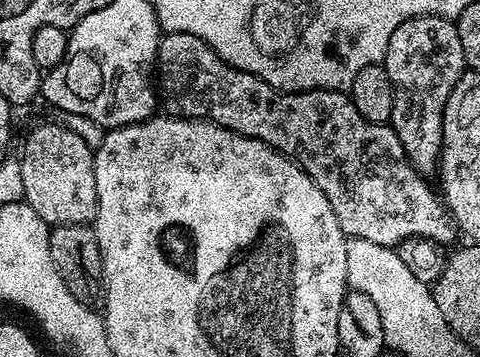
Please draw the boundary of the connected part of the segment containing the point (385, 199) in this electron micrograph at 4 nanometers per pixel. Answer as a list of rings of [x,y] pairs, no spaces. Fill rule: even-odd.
[[[171,31],[159,38],[156,87],[160,92],[161,106],[169,114],[179,119],[209,119],[229,131],[252,137],[294,160],[304,169],[304,173],[308,173],[308,177],[312,177],[312,181],[316,181],[320,193],[324,193],[328,205],[332,205],[332,213],[336,213],[340,229],[349,238],[367,239],[376,241],[376,245],[397,248],[405,239],[431,239],[434,243],[445,245],[456,236],[455,224],[443,200],[410,164],[393,127],[360,117],[349,94],[340,91],[277,91],[260,77],[225,63],[193,31]]]

